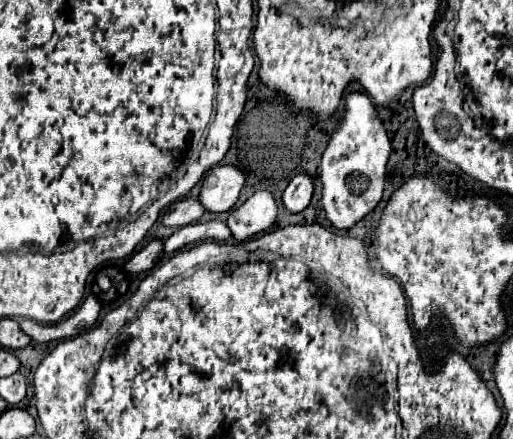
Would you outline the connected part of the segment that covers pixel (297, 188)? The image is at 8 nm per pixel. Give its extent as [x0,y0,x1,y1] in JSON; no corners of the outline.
[281,175,313,213]

